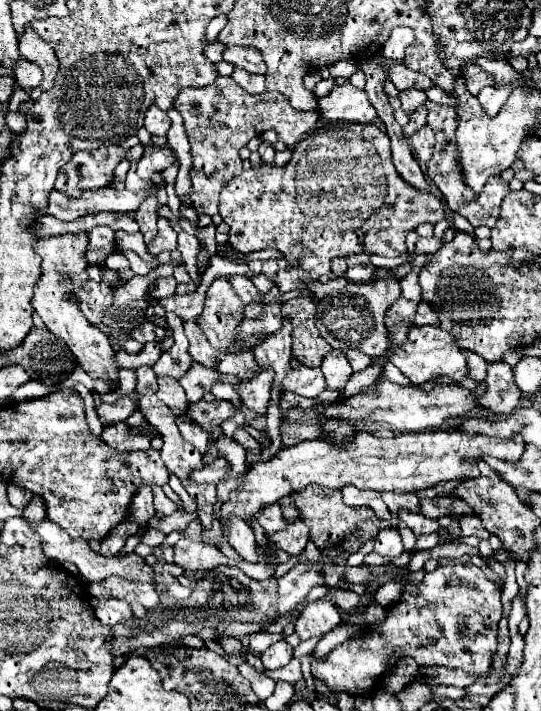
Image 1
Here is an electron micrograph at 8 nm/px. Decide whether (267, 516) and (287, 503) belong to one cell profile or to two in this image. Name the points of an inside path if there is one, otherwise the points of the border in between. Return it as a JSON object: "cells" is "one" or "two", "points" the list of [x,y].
{"cells":"two","points":[[278,503],[282,508],[283,522],[286,522],[287,524]]}

